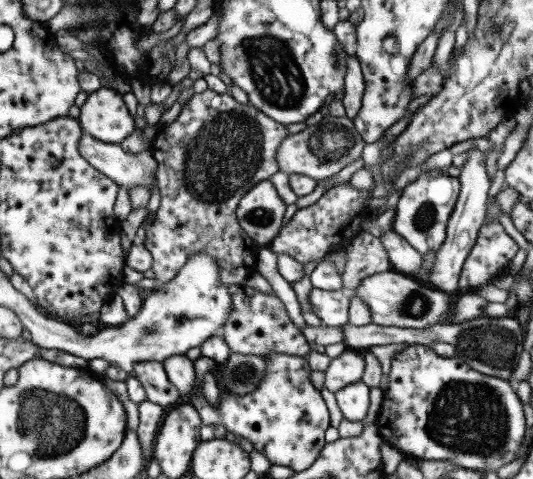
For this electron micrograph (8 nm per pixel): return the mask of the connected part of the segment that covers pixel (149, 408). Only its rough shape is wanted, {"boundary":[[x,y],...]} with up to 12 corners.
{"boundary":[[145,400],[137,405],[143,459],[151,460],[157,426],[163,408]]}

